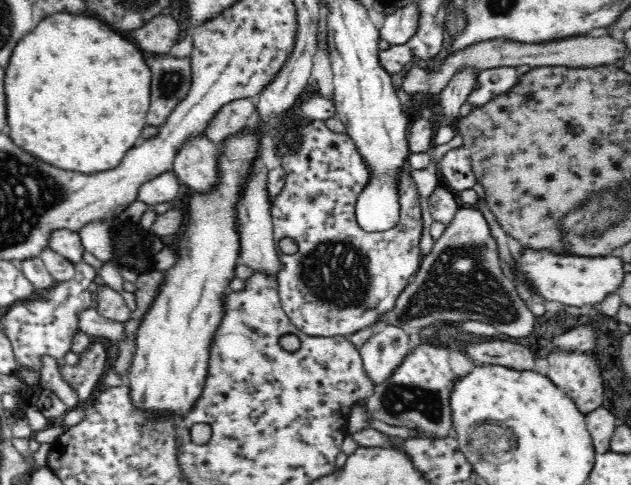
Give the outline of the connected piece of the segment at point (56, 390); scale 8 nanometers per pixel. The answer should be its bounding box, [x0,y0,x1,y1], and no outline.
[39,357,81,409]

